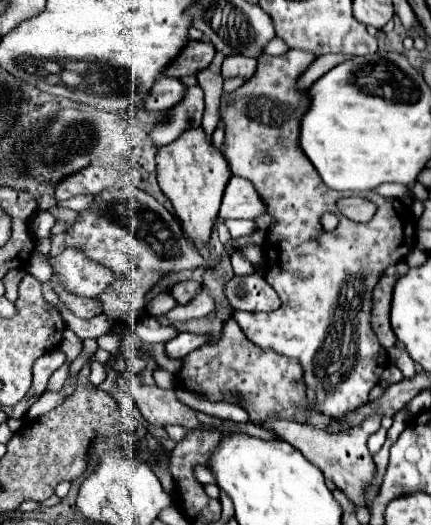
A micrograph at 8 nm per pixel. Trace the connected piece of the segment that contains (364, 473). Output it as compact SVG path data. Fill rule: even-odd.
M370 417L362 425L352 427L350 431L340 433L340 435L326 433L326 431L316 429L312 425L300 425L294 421L280 421L280 419L270 419L268 423L264 423L264 427L274 429L282 439L286 439L290 445L294 445L310 463L320 467L324 477L332 479L336 483L336 487L342 489L356 507L368 505L366 503L366 489L376 475L376 465L372 461L372 455L368 453L366 441L372 433L376 433L380 429L380 417Z

